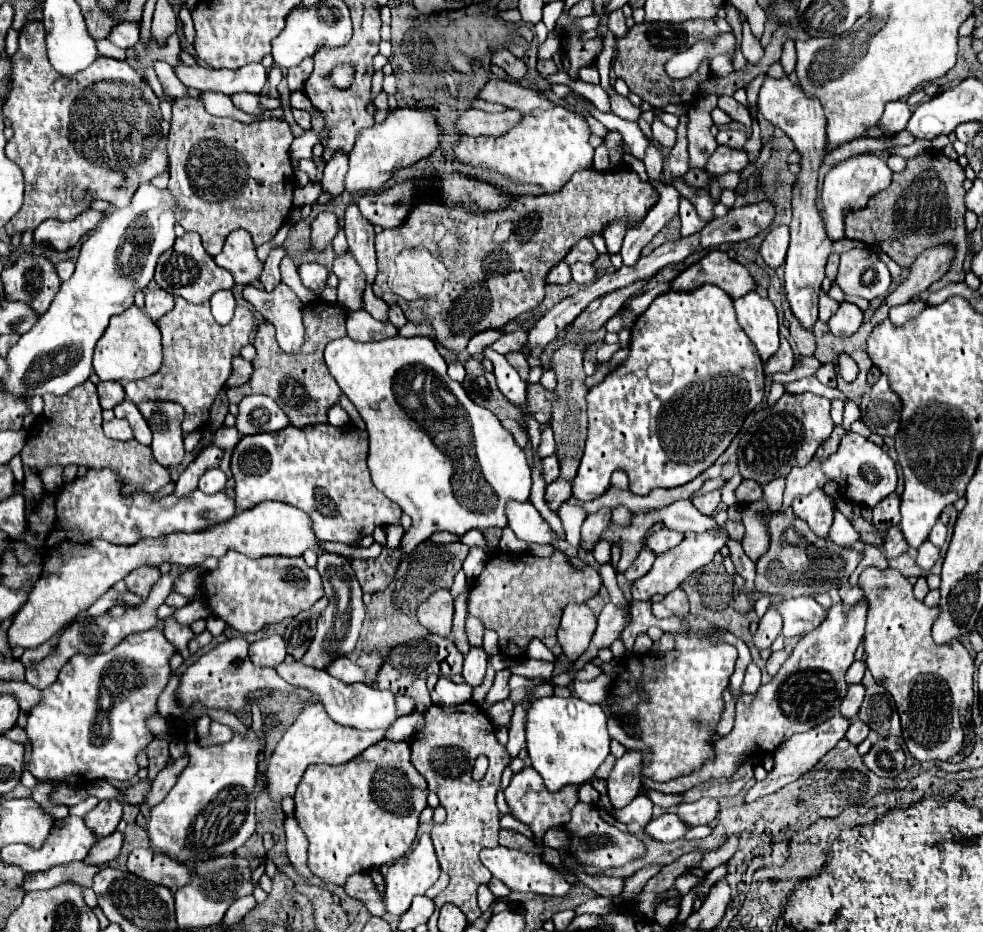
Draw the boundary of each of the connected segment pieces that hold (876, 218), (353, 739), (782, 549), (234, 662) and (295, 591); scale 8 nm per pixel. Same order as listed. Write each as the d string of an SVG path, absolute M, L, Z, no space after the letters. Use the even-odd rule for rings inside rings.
M925 150L923 154L909 158L903 172L893 174L889 188L871 198L871 202L845 216L845 236L861 240L865 244L877 244L893 262L903 268L909 268L917 256L937 244L953 244L955 258L947 274L933 283L929 291L941 290L951 282L963 282L963 258L967 252L967 234L965 234L965 170L959 162L949 160L941 150Z
M311 704L307 706L295 720L295 724L283 734L279 740L277 748L271 754L265 780L267 780L267 792L273 802L281 806L283 798L293 798L295 788L305 772L307 766L311 764L329 764L329 766L339 766L355 756L359 756L365 748L377 744L383 738L385 730L357 730L357 728L347 728L337 722L333 722L321 704Z
M785 510L781 514L775 514L767 522L771 532L771 548L769 552L757 562L757 578L755 588L761 594L791 598L791 596L815 596L829 590L837 590L843 586L843 582L849 582L849 576L861 562L863 552L855 548L843 548L833 544L829 538L813 538L811 528L793 516L791 510ZM813 560L813 582L811 584L795 584L803 582L805 574Z
M229 638L217 648L213 648L209 654L201 656L195 664L187 666L187 672L179 680L179 702L189 708L195 702L201 702L207 708L223 708L231 712L239 712L247 698L265 686L271 686L273 690L281 690L298 695L303 700L310 700L312 694L308 690L289 686L285 680L277 676L273 668L257 668L249 660L249 642L245 638Z
M229 550L223 558L219 558L217 570L207 572L203 578L203 602L215 616L241 634L259 632L267 624L297 616L299 612L309 610L321 596L323 584L319 572L307 566L301 556L265 556L251 560L245 554Z

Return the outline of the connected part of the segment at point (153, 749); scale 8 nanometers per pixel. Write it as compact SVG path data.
M155 737L147 746L145 752L149 760L148 780L153 782L170 758L169 742L166 739Z

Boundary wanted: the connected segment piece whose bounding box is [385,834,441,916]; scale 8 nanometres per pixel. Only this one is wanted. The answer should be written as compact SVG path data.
M421 834L417 846L413 850L409 850L405 856L401 856L401 860L397 860L385 874L385 908L387 912L401 916L409 910L409 904L415 896L425 894L439 878L441 870L439 870L439 862L435 856L435 848L431 842L429 834Z

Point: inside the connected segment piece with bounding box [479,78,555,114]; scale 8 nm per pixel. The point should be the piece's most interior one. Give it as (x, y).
(510, 94)

